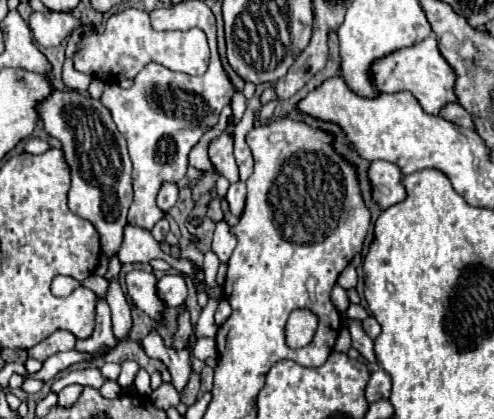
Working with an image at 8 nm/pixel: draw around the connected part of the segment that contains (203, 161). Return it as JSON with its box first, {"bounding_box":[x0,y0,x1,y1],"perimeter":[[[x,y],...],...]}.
{"bounding_box":[190,106,232,172],"perimeter":[[[226,106],[226,108],[222,110],[222,114],[220,114],[220,122],[200,138],[200,142],[198,142],[198,144],[194,146],[194,150],[190,152],[190,166],[194,166],[194,168],[200,170],[200,172],[214,172],[212,162],[208,160],[208,144],[210,144],[212,140],[216,140],[216,138],[224,132],[224,128],[226,128],[226,118],[228,118],[230,114],[232,114],[232,108]]]}

